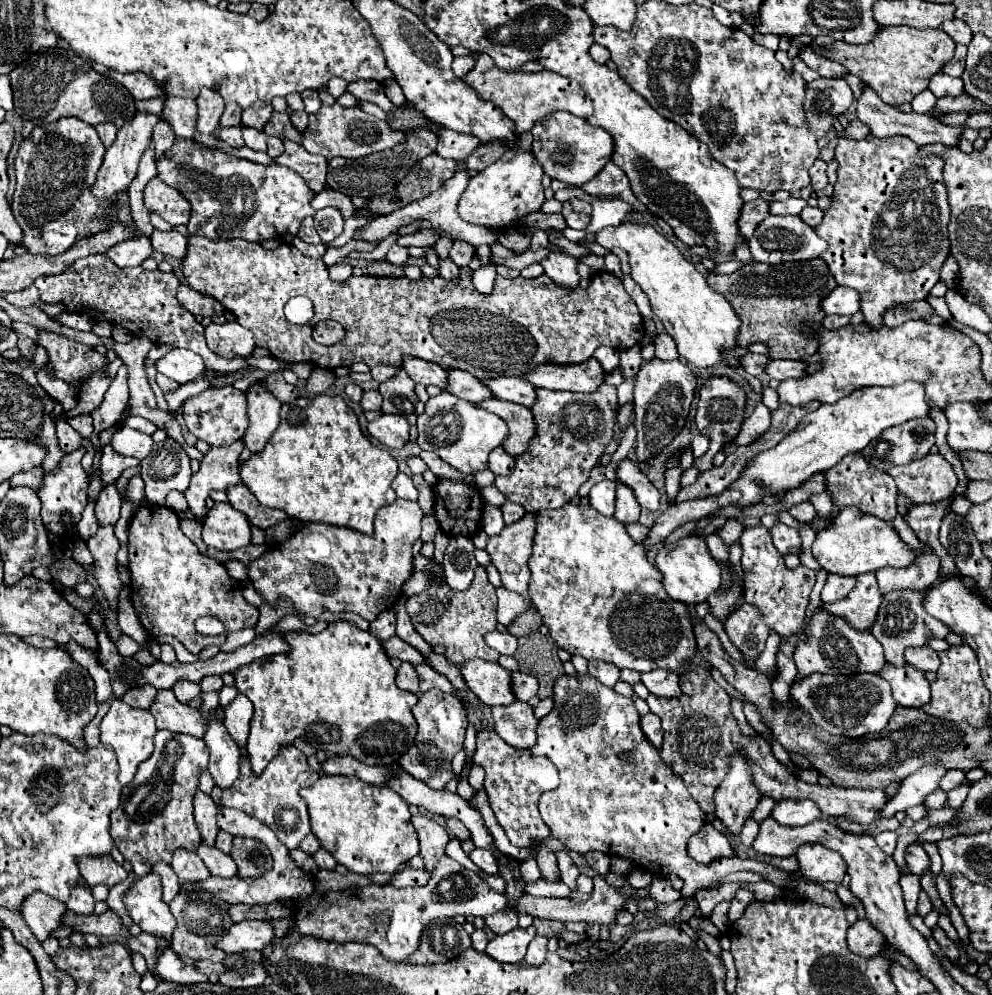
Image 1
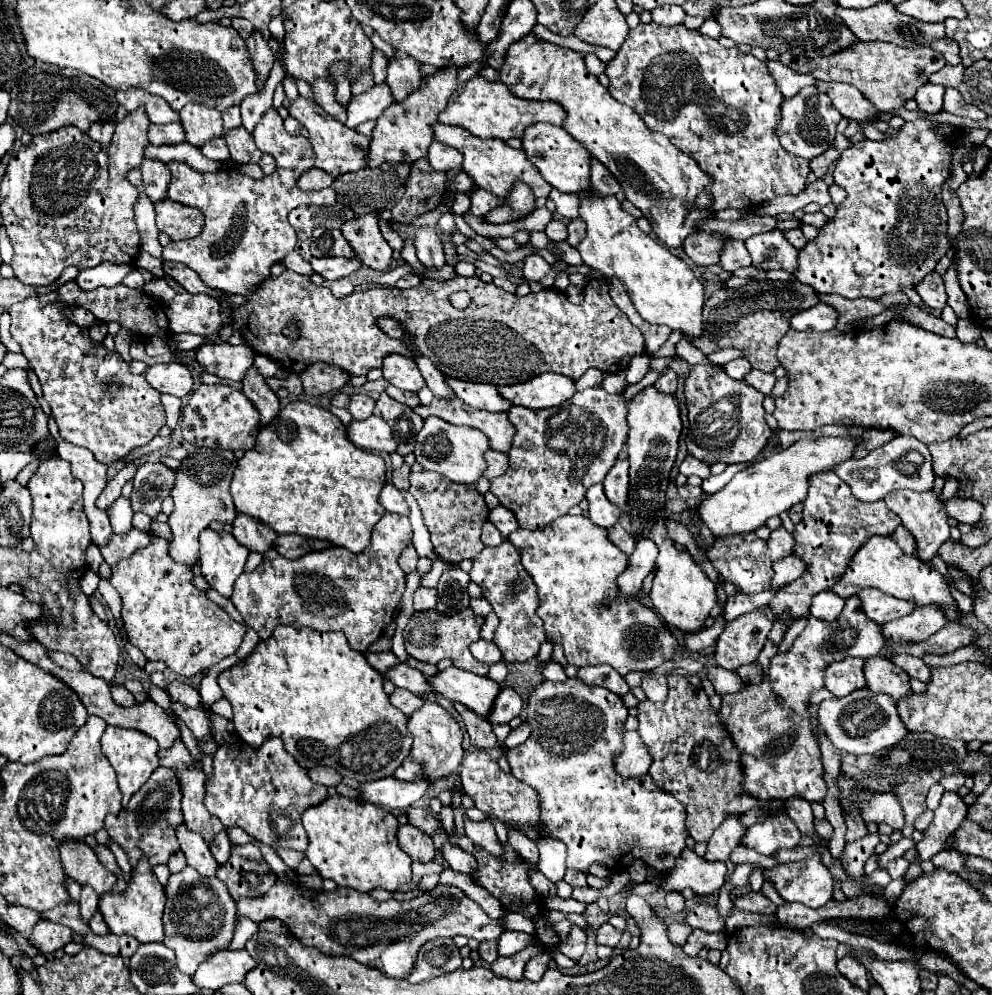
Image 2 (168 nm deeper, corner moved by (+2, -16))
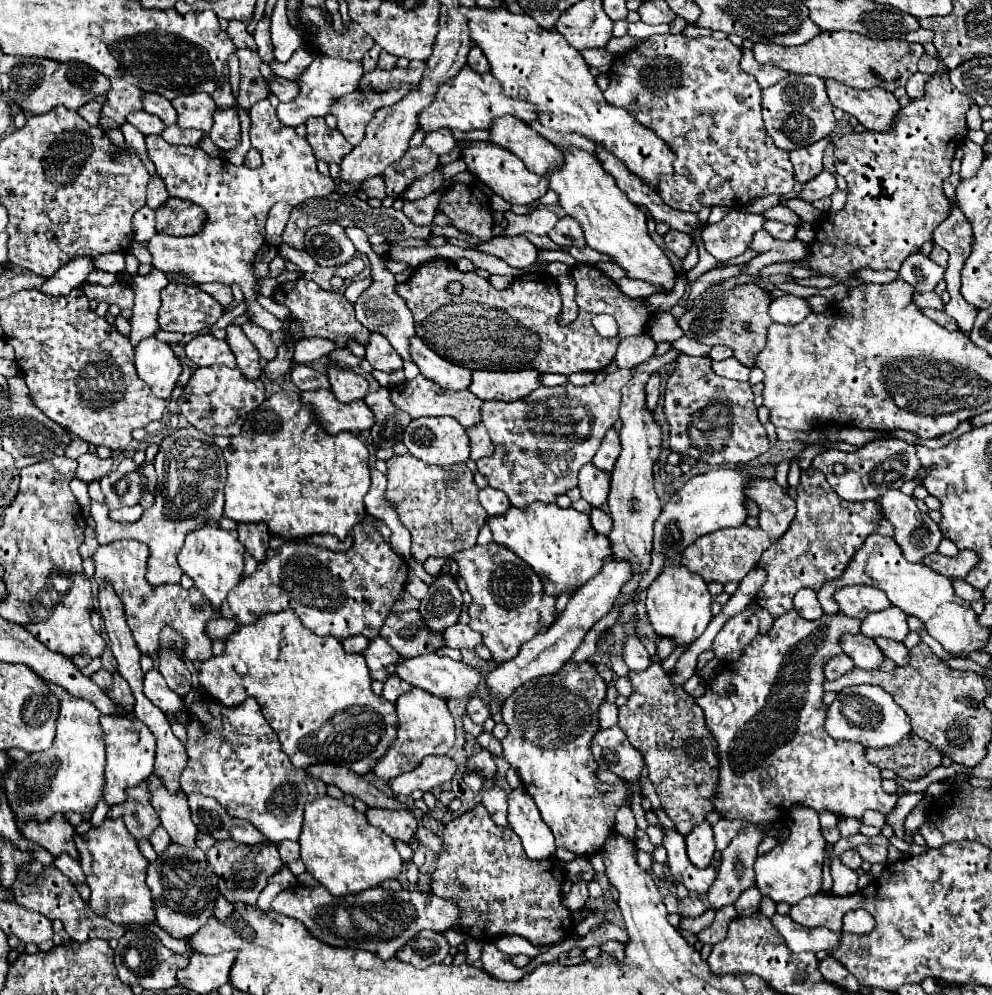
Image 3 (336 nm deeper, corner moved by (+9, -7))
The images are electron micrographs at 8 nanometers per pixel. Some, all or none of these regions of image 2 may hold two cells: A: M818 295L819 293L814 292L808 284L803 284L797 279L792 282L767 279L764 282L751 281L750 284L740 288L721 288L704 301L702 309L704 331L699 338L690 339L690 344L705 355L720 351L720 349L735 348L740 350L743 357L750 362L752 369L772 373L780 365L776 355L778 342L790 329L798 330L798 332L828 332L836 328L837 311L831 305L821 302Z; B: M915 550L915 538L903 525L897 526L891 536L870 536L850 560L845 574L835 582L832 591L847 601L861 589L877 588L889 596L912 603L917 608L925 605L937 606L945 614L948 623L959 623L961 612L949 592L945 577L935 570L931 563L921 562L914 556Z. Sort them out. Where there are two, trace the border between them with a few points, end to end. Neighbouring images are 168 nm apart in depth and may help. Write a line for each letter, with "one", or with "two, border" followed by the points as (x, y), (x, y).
A: two, border (820, 301), (806, 309), (797, 311), (788, 320), (790, 328)
B: two, border (889, 537), (904, 551), (913, 554)

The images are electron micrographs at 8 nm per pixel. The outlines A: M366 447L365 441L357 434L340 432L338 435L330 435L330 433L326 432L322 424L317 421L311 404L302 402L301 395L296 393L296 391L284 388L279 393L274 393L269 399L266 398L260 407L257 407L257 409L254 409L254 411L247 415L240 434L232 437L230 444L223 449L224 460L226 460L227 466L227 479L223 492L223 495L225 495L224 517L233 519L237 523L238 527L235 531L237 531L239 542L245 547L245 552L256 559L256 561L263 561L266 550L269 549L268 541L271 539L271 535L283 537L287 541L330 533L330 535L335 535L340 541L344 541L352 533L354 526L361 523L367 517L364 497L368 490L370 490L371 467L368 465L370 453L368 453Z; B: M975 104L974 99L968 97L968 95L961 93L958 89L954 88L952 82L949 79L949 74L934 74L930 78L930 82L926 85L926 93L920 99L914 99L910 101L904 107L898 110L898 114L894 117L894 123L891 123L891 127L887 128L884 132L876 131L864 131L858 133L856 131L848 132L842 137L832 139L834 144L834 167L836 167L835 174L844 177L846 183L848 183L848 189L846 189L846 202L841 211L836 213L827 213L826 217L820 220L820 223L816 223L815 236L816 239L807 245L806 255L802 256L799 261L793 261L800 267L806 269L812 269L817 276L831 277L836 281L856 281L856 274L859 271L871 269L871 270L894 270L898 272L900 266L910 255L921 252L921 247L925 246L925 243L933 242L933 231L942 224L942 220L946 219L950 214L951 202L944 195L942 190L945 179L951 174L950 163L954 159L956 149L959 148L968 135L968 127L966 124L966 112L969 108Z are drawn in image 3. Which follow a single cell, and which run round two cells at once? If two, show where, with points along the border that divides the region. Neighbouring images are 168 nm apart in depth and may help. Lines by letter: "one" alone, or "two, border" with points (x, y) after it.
A: two, border (237, 523), (240, 521), (260, 521), (266, 525), (272, 534)
B: one

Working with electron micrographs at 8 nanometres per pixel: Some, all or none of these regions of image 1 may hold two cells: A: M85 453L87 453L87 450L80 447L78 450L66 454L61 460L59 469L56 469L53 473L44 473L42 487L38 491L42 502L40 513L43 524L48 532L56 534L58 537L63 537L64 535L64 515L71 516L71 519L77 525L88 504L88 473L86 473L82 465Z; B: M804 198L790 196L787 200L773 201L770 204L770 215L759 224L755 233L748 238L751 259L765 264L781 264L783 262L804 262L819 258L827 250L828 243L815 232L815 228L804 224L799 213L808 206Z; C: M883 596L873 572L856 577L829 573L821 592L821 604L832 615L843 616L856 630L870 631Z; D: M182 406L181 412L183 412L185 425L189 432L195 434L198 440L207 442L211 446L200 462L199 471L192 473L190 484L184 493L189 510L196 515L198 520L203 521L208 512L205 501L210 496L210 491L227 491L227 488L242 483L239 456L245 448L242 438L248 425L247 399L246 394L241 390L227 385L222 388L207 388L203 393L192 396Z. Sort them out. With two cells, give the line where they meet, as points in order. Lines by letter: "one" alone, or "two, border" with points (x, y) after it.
A: one
B: two, border (770, 215), (784, 214), (797, 215)
C: two, border (856, 576), (855, 585), (845, 597), (831, 603), (822, 603)
D: two, border (241, 439), (239, 438), (226, 445), (213, 445), (211, 447)

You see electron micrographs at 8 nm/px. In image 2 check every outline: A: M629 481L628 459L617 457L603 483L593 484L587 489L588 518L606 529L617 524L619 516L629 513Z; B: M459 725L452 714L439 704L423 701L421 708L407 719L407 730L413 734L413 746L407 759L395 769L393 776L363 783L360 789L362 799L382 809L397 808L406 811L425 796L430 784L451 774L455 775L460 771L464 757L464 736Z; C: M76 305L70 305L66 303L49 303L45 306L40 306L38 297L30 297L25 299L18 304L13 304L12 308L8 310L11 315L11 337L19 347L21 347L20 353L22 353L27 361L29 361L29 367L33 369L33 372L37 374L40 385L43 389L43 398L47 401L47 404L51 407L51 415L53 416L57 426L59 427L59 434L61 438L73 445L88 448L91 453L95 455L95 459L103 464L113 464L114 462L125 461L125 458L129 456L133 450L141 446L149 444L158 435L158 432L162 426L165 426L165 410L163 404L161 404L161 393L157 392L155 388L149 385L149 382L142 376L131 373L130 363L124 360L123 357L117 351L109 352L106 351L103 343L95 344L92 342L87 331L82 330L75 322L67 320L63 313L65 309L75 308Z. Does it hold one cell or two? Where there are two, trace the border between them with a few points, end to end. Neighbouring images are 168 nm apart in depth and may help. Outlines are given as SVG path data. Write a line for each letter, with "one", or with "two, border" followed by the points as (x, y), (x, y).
A: two, border (603, 483), (604, 494), (622, 513)
B: two, border (393, 776), (412, 782), (427, 779), (431, 783)
C: one

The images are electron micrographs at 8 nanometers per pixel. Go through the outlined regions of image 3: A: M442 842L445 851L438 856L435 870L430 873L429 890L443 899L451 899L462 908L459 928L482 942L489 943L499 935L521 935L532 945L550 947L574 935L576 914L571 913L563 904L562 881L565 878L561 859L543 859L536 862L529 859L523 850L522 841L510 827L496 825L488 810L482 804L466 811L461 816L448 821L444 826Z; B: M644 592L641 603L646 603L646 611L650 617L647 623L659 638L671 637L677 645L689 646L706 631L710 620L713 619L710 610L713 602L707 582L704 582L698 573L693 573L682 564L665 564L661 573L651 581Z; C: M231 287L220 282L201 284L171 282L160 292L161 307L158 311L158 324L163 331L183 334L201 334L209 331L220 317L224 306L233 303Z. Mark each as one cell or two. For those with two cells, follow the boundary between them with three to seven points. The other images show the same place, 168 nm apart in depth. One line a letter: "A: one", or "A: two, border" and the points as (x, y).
A: one
B: one
C: two, border (196, 285), (213, 296), (223, 306)

